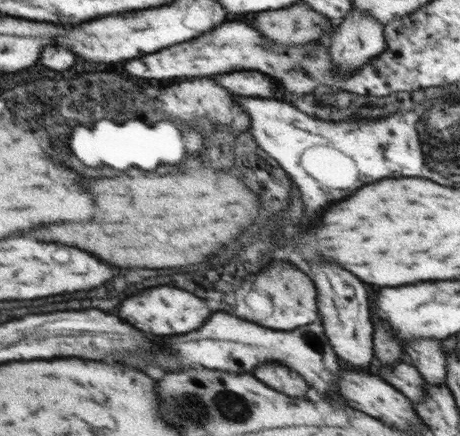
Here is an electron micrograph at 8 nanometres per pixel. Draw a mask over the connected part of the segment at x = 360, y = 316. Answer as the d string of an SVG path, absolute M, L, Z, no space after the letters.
M322 262L322 264L312 264L312 274L314 274L314 284L318 292L318 314L324 324L324 332L334 348L334 352L348 364L356 368L366 368L372 360L375 360L373 349L374 323L371 319L370 304L368 304L368 294L364 284L348 270L344 270L338 264Z

